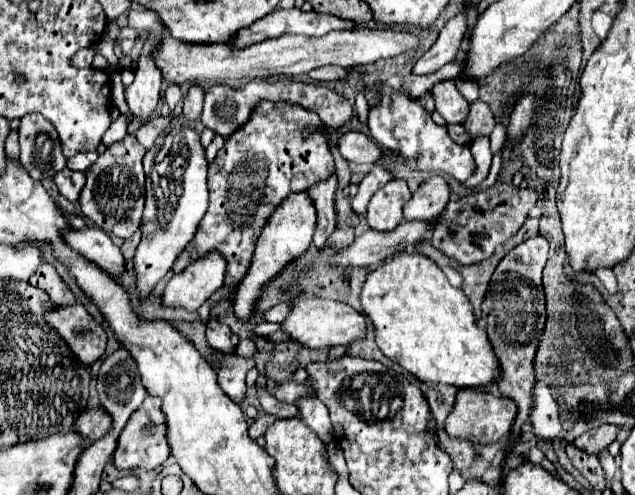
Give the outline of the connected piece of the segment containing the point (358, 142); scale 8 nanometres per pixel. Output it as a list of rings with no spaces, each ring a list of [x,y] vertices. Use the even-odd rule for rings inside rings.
[[[354,130],[342,132],[336,140],[336,146],[348,162],[356,162],[356,164],[376,164],[378,158],[382,156],[380,144],[374,144],[372,138]]]

